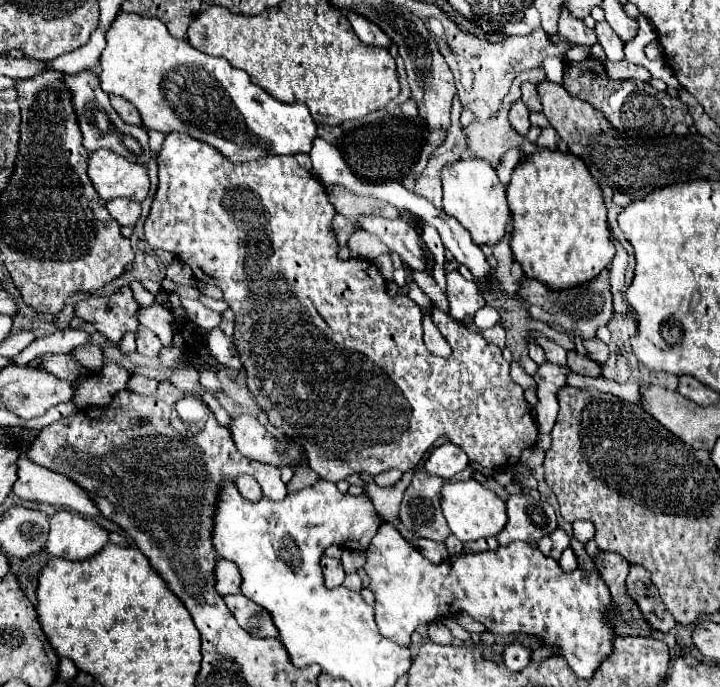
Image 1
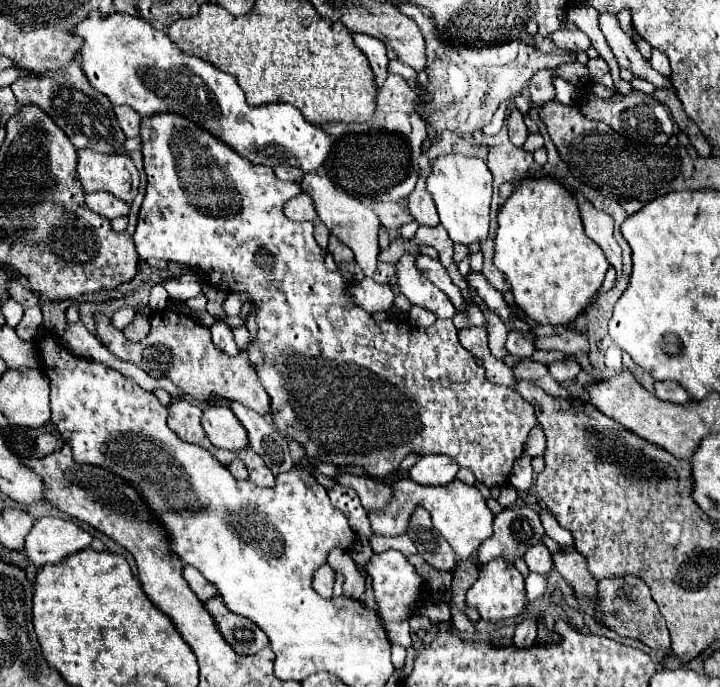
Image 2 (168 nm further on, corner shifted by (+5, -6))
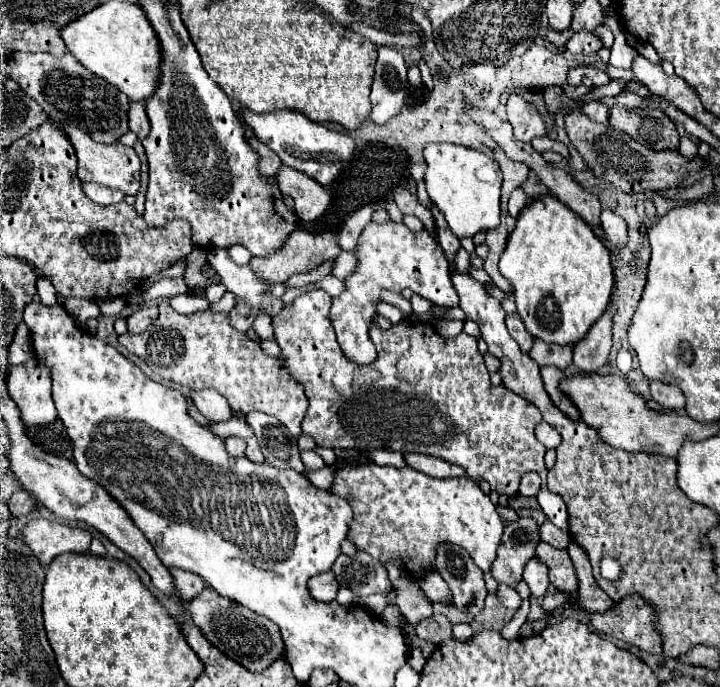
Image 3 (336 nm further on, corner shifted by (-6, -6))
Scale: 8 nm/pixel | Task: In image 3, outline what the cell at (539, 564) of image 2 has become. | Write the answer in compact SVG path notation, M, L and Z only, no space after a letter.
M531 558L523 570L523 582L529 586L531 596L541 598L547 588L549 588L549 578L547 578L547 566L543 562L537 562Z

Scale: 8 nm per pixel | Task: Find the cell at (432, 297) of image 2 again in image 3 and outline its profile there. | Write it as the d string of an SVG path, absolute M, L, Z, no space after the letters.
M385 222L385 224L367 224L361 232L357 246L357 268L349 278L345 278L345 290L333 298L331 302L331 324L337 334L337 342L351 362L371 364L377 354L375 346L369 338L369 326L377 316L377 304L381 302L381 290L403 292L411 288L415 294L427 298L433 304L443 304L455 308L459 298L455 294L455 286L451 282L451 274L447 268L447 258L433 236L427 230L411 232L405 224Z

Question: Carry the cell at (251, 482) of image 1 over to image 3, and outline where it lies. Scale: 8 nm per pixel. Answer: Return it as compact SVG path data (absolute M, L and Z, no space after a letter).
M235 436L225 438L225 448L231 456L243 456L245 454L245 442L241 438L235 438Z

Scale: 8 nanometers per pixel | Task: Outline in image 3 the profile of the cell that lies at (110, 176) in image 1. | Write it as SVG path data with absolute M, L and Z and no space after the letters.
M61 126L61 130L67 134L71 146L77 154L77 176L81 182L97 182L109 188L117 188L125 194L135 196L139 190L139 156L131 146L123 146L121 142L113 144L97 144L91 140L91 136L75 126Z

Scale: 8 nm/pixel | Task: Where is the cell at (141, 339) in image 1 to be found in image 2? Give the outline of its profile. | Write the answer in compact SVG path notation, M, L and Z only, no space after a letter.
M138 314L136 320L134 320L128 328L124 328L122 332L124 332L124 336L126 336L130 342L140 342L140 340L144 340L144 338L148 336L148 332L150 332L150 322Z

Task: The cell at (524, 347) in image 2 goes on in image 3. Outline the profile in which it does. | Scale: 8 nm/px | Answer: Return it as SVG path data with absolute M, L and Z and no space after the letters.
M507 314L505 316L505 322L507 322L507 330L511 334L511 338L519 344L519 348L527 354L531 344L533 344L533 336L525 330L525 324L523 320L519 318L519 314Z

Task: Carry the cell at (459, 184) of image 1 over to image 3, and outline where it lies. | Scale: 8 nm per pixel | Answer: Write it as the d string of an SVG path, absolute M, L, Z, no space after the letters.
M427 144L423 156L427 162L423 178L427 192L431 202L443 212L455 236L475 236L479 230L491 230L499 226L501 170L493 158L479 150L457 144Z

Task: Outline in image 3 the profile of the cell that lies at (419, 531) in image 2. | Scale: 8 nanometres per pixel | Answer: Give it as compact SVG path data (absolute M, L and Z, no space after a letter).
M441 544L437 548L437 572L453 590L453 604L457 610L471 616L483 610L487 596L483 572L463 548Z

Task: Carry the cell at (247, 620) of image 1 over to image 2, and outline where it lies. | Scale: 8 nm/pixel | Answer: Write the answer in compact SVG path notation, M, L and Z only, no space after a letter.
M220 596L210 598L206 602L206 608L214 616L222 636L226 638L226 642L238 654L256 654L270 644L268 636L252 620L248 620L244 616L238 616L238 614L232 614L224 606L224 602L220 602Z

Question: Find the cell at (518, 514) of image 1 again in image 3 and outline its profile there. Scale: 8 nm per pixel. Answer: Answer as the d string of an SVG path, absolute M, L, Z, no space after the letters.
M519 518L517 522L509 522L505 526L501 544L497 548L497 558L493 562L493 578L501 584L507 584L511 588L515 588L521 582L521 574L523 574L523 566L531 560L531 556L535 554L535 546L539 544L539 526L533 518Z

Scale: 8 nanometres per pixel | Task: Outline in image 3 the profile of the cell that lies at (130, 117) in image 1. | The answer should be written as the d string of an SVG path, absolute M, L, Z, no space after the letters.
M133 102L129 108L129 130L135 132L139 140L143 140L149 134L149 118L141 102Z

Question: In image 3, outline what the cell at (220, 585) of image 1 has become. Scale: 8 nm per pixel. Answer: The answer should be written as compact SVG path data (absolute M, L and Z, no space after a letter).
M169 568L169 572L173 576L173 582L177 586L177 594L181 596L181 600L189 602L191 598L195 598L205 588L203 578L199 578L197 574L191 574L191 572L185 572L179 568Z

